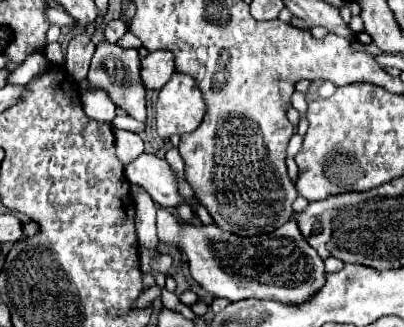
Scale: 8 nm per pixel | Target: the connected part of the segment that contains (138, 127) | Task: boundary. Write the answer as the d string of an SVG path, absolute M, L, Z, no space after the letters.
M119 113L119 115L115 117L115 125L117 125L117 127L123 127L123 129L127 129L127 131L135 131L135 133L143 133L143 131L145 131L145 123L139 123L139 121L135 121L133 117L123 115L123 113Z

